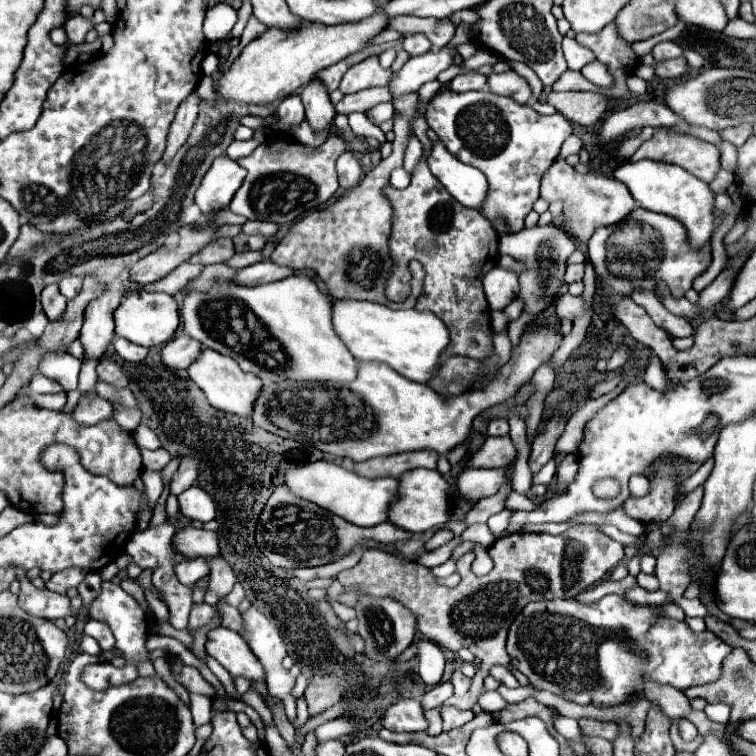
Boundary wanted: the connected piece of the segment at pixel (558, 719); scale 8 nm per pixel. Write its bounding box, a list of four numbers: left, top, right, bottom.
[553,713,583,741]

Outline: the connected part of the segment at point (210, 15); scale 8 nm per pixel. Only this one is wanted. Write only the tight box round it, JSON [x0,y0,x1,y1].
[203,3,235,43]

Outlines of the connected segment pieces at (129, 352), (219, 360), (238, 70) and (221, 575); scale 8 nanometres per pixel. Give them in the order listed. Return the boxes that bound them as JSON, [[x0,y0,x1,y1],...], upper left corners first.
[[113,337,147,361],[187,347,263,415],[219,11,389,103],[205,557,237,605]]

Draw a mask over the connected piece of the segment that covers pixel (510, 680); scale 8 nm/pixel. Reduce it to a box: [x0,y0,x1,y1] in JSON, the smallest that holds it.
[489,665,519,689]

